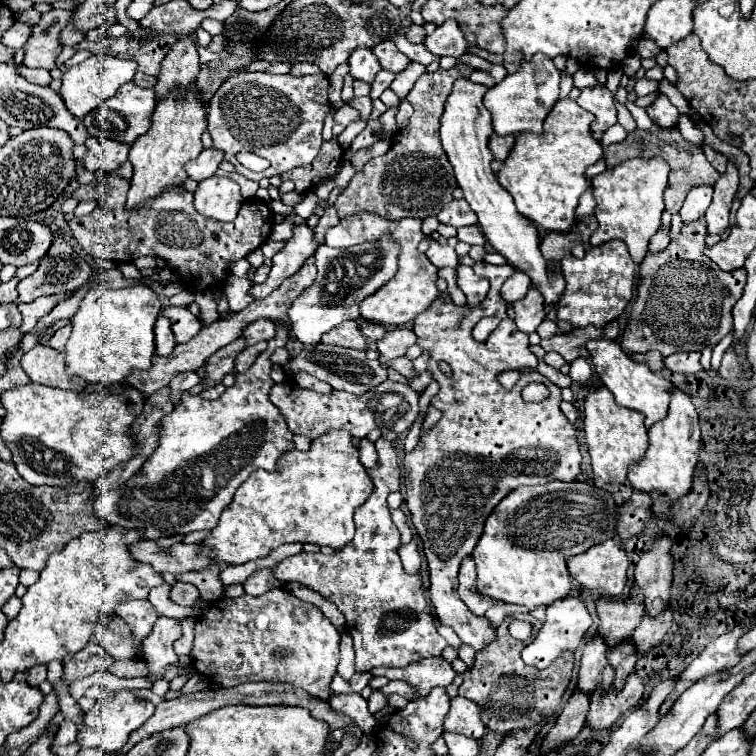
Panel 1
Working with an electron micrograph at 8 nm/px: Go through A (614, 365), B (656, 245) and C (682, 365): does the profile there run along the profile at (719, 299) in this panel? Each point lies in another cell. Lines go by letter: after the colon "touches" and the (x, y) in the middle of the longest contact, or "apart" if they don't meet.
A: touches (622, 348)
B: touches (661, 250)
C: touches (683, 352)

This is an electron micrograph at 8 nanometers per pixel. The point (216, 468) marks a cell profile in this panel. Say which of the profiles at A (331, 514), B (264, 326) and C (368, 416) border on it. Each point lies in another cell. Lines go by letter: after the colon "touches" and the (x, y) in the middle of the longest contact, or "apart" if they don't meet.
A: touches (246, 479)
B: touches (274, 335)
C: touches (279, 410)

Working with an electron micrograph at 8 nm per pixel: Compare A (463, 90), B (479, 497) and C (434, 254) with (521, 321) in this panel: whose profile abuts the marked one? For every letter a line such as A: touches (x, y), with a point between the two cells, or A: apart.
A: touches (540, 292)
B: touches (519, 328)
C: apart

